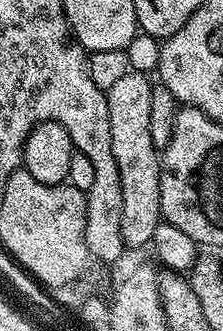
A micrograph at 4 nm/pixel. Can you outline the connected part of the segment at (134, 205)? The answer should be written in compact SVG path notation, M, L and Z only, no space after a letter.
M130 69L123 80L115 83L105 95L107 116L111 116L111 148L119 167L123 188L123 220L121 231L126 247L148 247L153 230L163 219L159 204L159 172L161 160L151 144L151 88L154 83L144 73Z

